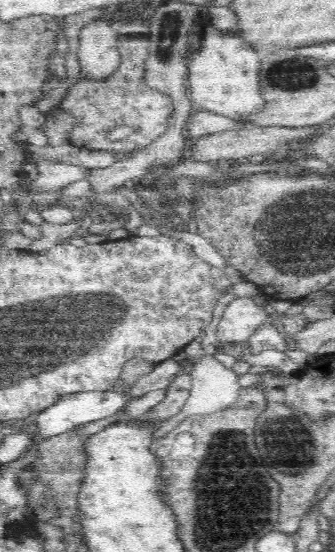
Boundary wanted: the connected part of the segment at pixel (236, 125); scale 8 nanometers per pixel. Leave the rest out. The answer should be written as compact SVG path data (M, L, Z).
M203 110L189 117L189 123L186 129L189 138L194 139L212 133L238 130L243 126L249 126L249 124L245 124L237 119L233 120L232 118L227 118L223 115L217 115Z

